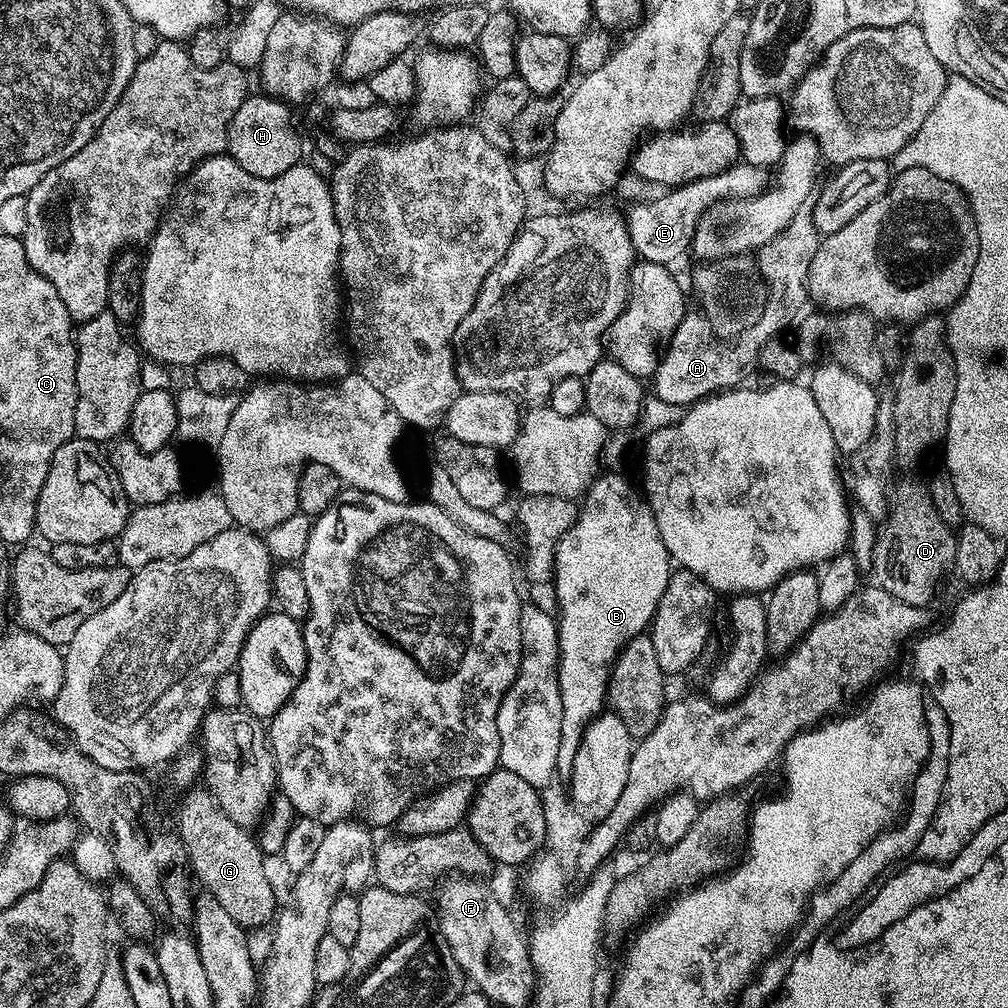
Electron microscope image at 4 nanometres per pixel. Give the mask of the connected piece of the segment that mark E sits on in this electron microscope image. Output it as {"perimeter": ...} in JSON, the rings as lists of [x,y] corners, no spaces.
{"perimeter":[[[737,162],[717,176],[707,176],[701,180],[692,180],[678,188],[665,191],[664,196],[652,200],[649,204],[636,204],[625,215],[631,244],[637,255],[655,264],[673,265],[684,252],[691,247],[691,242],[699,220],[710,206],[721,200],[750,198],[764,191],[770,183],[768,168],[759,168],[745,162]]]}

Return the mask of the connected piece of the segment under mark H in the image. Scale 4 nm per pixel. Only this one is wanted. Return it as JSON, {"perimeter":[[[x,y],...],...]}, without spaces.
{"perimeter":[[[250,94],[231,119],[226,152],[248,174],[269,180],[280,177],[301,161],[302,144],[292,122],[289,105],[267,94],[259,95]]]}

